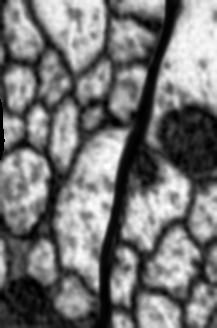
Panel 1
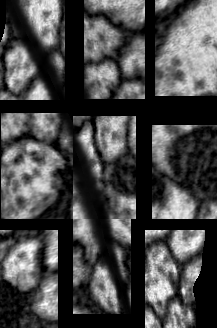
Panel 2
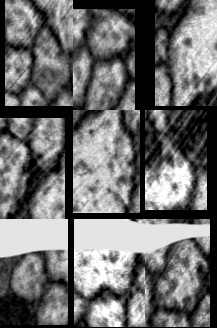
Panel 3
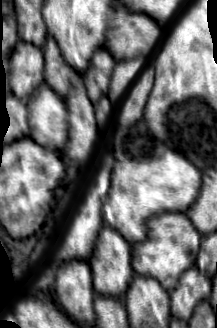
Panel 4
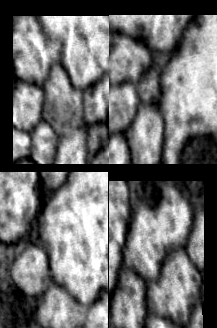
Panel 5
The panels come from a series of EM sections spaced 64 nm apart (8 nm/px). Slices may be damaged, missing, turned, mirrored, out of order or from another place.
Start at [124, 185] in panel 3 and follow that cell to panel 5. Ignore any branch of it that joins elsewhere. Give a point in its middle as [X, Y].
[90, 230]

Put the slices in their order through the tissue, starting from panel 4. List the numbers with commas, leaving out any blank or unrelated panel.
4, 2, 1, 3, 5

